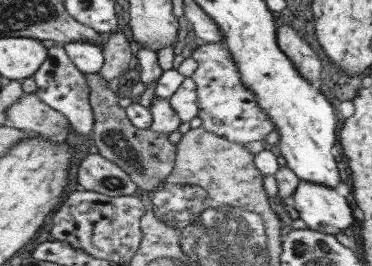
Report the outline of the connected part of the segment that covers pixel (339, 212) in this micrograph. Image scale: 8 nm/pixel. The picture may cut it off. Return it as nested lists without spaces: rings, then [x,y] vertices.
[[[299,180],[291,197],[294,203],[294,210],[299,214],[297,218],[300,218],[306,224],[306,228],[310,230],[315,230],[322,234],[335,235],[352,226],[352,222],[354,222],[352,212],[350,212],[352,208],[350,208],[348,197],[338,195],[329,186]]]

